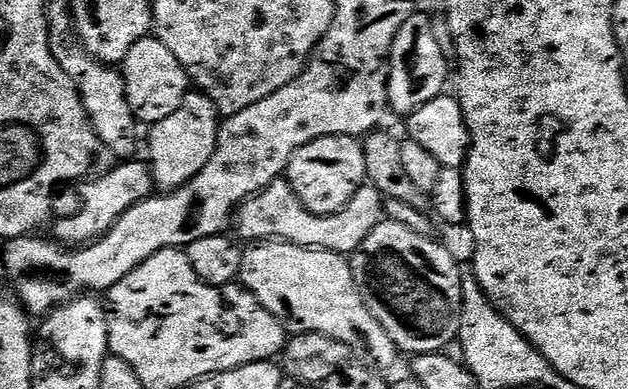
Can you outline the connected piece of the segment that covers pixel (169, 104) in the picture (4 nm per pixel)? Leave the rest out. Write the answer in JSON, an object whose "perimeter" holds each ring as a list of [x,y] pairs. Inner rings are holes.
{"perimeter":[[[148,37],[137,41],[137,45],[133,45],[133,49],[129,49],[123,58],[121,70],[125,81],[125,97],[129,97],[129,109],[133,109],[140,124],[154,125],[165,121],[165,117],[176,112],[181,101],[185,101],[189,94],[187,70],[157,38]]]}

